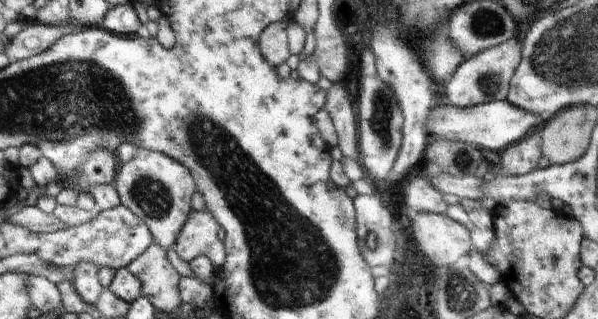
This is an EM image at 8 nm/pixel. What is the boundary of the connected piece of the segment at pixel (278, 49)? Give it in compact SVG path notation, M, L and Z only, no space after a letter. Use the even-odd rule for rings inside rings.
M278 21L265 27L260 37L260 48L265 60L276 68L290 57L288 37L286 37L286 22Z

